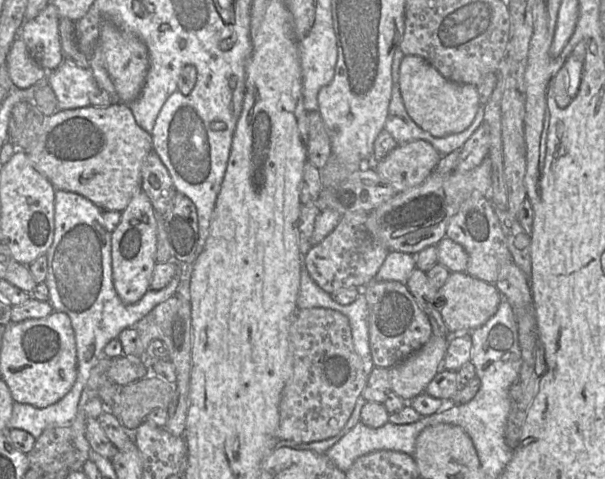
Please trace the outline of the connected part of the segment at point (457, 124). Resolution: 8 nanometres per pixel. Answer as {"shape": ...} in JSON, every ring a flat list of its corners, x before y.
{"shape":[[420,56,403,57,398,85,408,115,419,127,434,137,445,137,466,130,480,107,475,85,446,79]]}

